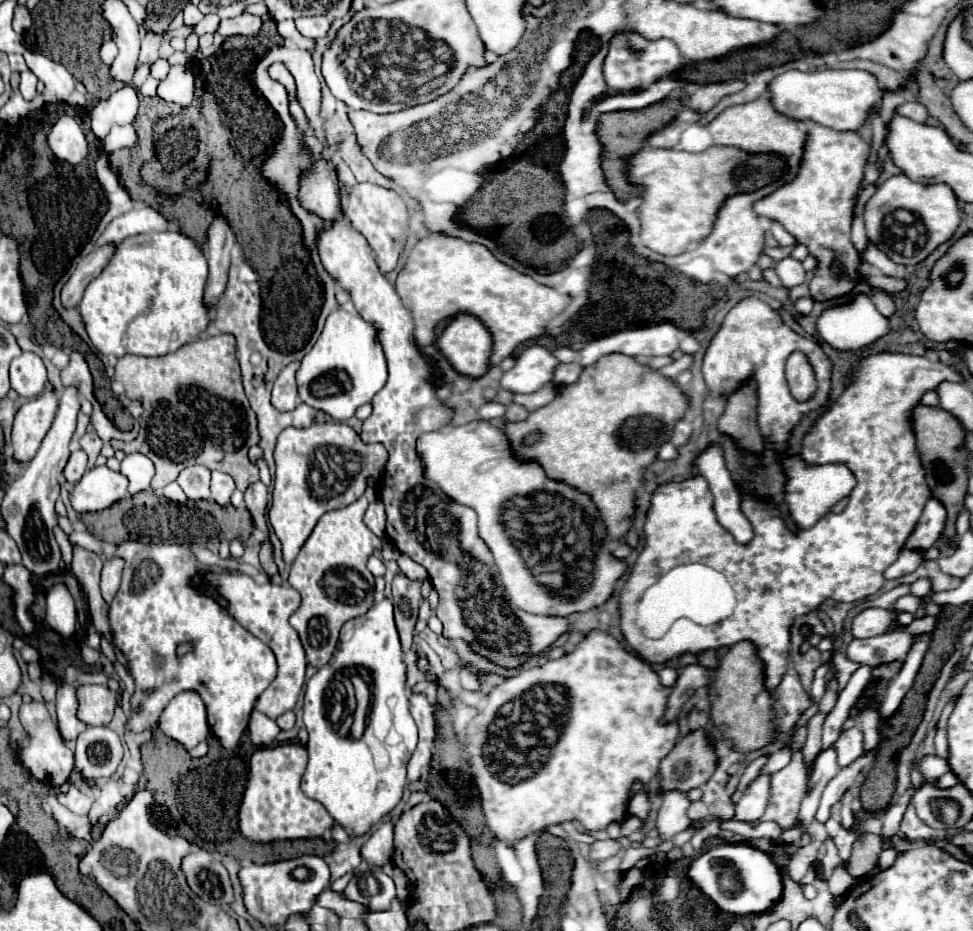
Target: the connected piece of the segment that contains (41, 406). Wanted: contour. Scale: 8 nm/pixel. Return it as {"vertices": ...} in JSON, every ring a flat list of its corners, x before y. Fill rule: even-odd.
{"vertices":[[48,382,44,392,22,404,14,416,12,424,12,448,14,458,22,462,30,462,40,448,42,438,50,430,58,412,58,394,54,386]]}

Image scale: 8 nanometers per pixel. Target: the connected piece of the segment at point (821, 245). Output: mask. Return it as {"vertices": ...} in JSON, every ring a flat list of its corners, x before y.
{"vertices":[[806,120,808,140,802,156,802,168,796,180,782,186,774,194,754,204,754,212,780,222,796,242,808,246,818,266,812,278,814,300,828,302,848,296,864,278,858,268,862,254,850,240,852,214,858,192,864,180,864,166,868,164,870,146,856,132,836,132,826,126]]}

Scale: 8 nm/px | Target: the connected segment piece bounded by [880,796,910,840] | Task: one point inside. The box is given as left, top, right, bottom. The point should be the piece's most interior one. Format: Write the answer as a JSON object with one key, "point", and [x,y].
{"point":[891,819]}

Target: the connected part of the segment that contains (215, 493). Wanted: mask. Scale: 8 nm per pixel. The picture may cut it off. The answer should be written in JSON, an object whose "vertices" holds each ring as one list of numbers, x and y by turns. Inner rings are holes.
{"vertices":[[212,472,212,484,210,484,210,490,212,490,212,500,218,502,220,506,226,506,230,502,230,496,234,492,234,480,224,474,224,472]]}

